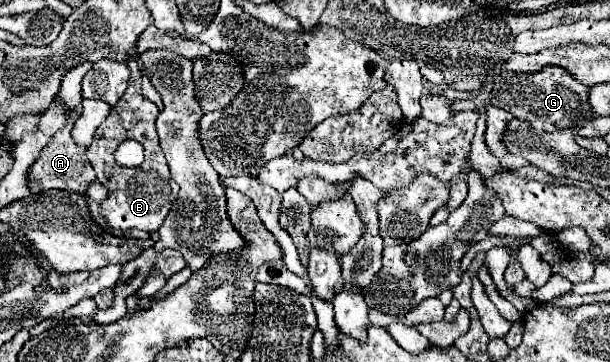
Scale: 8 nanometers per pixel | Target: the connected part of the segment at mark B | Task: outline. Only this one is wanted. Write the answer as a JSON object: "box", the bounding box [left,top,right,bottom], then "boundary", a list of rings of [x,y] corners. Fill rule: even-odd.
{"box":[86,57,178,233],"boundary":[[[128,57],[128,67],[130,67],[130,79],[124,95],[118,99],[118,103],[112,107],[110,115],[102,121],[102,125],[94,133],[92,145],[86,149],[86,155],[90,163],[96,169],[96,177],[106,189],[110,191],[108,199],[102,201],[102,215],[106,217],[108,225],[114,229],[142,229],[146,233],[154,233],[162,221],[166,219],[172,204],[178,199],[178,185],[172,181],[168,173],[168,165],[156,135],[156,117],[158,109],[154,103],[150,103],[142,95],[142,71],[140,65],[136,63],[134,57]],[[124,139],[136,139],[142,141],[146,159],[140,167],[120,167],[114,161],[114,151]]]}

